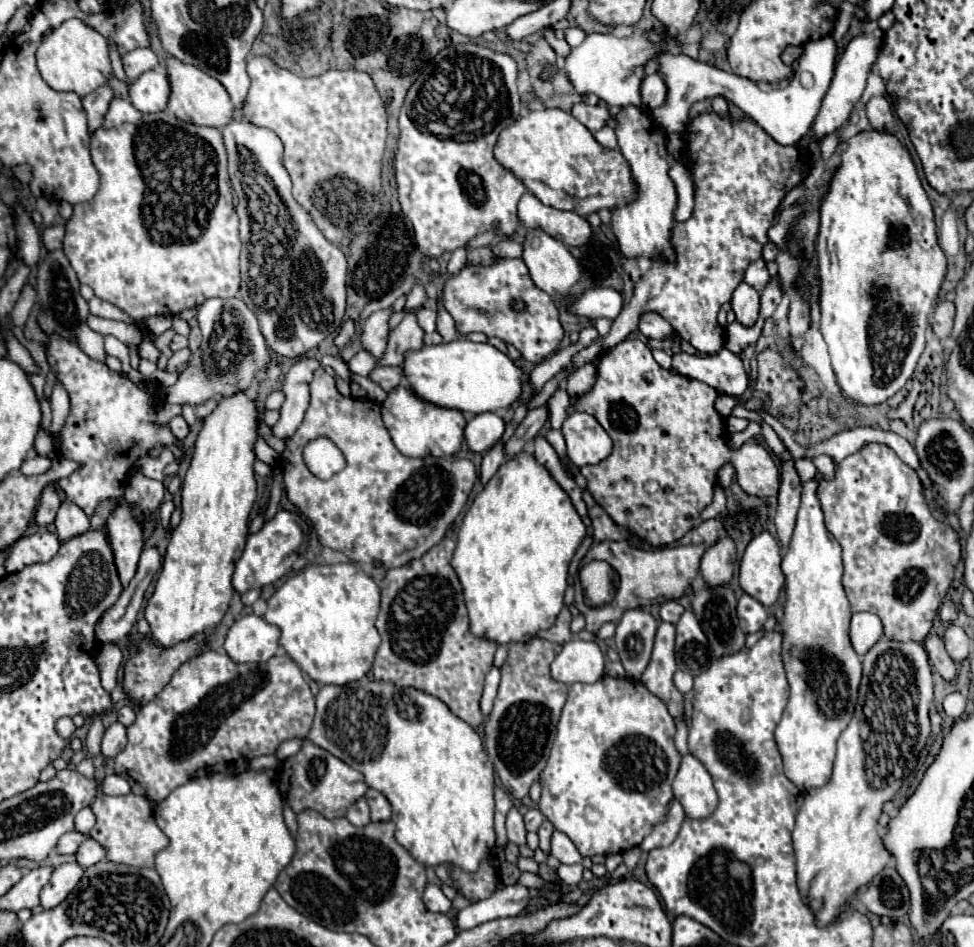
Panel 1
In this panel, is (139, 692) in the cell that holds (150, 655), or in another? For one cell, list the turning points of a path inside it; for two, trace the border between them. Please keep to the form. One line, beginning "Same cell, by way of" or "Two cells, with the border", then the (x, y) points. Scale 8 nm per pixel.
Same cell, by way of (149, 686)

